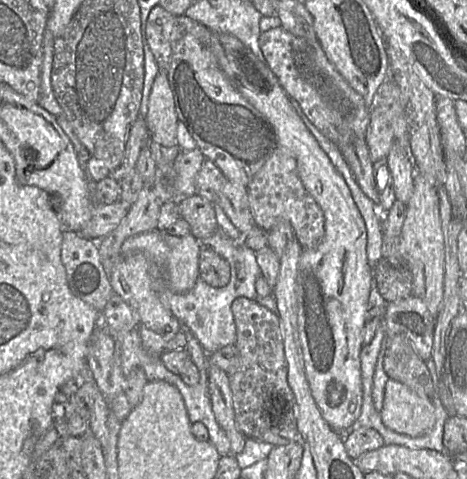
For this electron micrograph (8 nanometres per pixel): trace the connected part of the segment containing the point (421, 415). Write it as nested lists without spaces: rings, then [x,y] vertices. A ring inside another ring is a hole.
[[[388,380],[380,416],[387,428],[410,437],[419,437],[432,430],[435,407],[430,398],[418,395],[401,382]]]

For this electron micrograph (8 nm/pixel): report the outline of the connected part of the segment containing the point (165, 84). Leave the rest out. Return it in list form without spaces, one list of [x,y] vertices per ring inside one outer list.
[[[160,69],[152,84],[148,111],[144,117],[151,139],[162,146],[177,145],[178,117],[174,97],[165,71]]]

